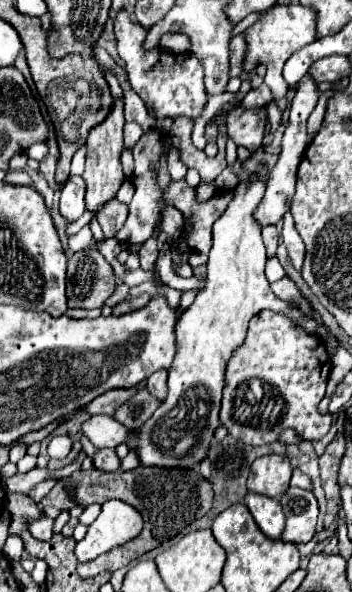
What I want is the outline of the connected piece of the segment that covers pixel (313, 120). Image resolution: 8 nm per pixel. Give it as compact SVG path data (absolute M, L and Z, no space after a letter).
M322 94L314 112L310 114L308 118L308 142L314 138L314 134L320 130L320 124L322 124L322 118L324 118L324 112L326 112L326 102L328 102L328 96L332 94Z

